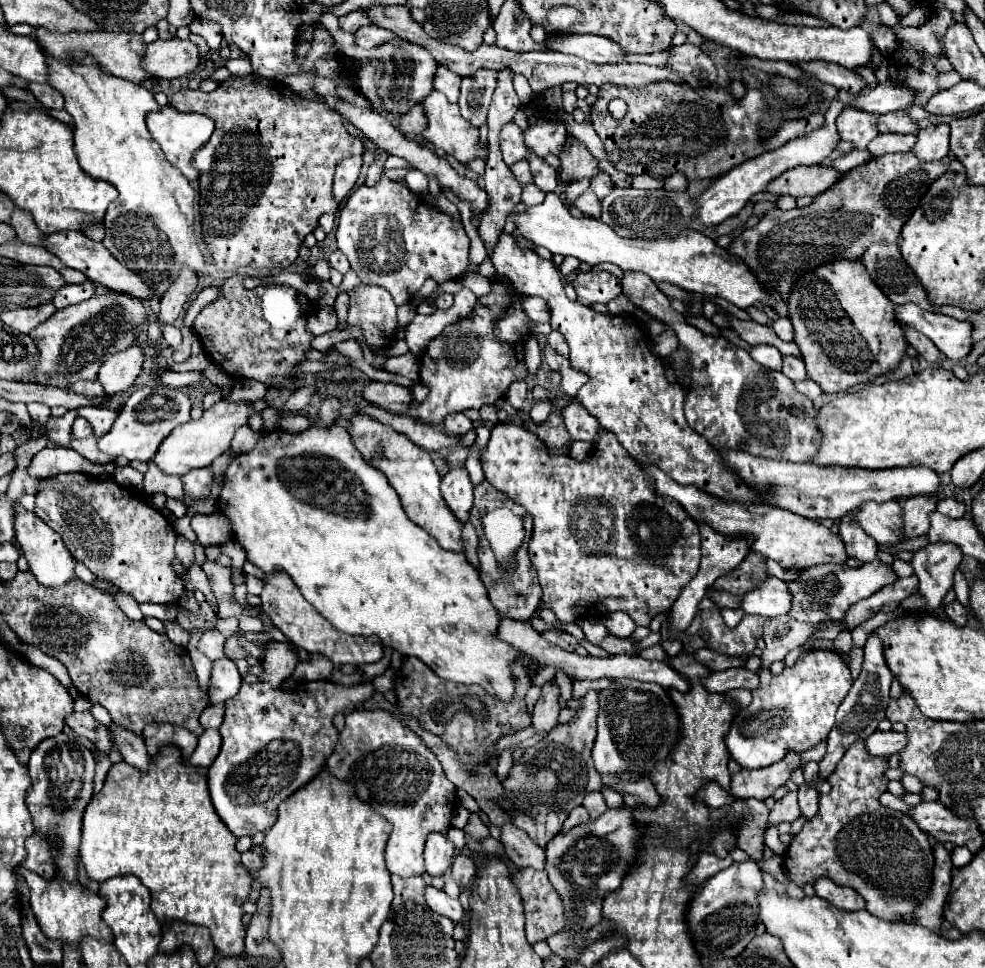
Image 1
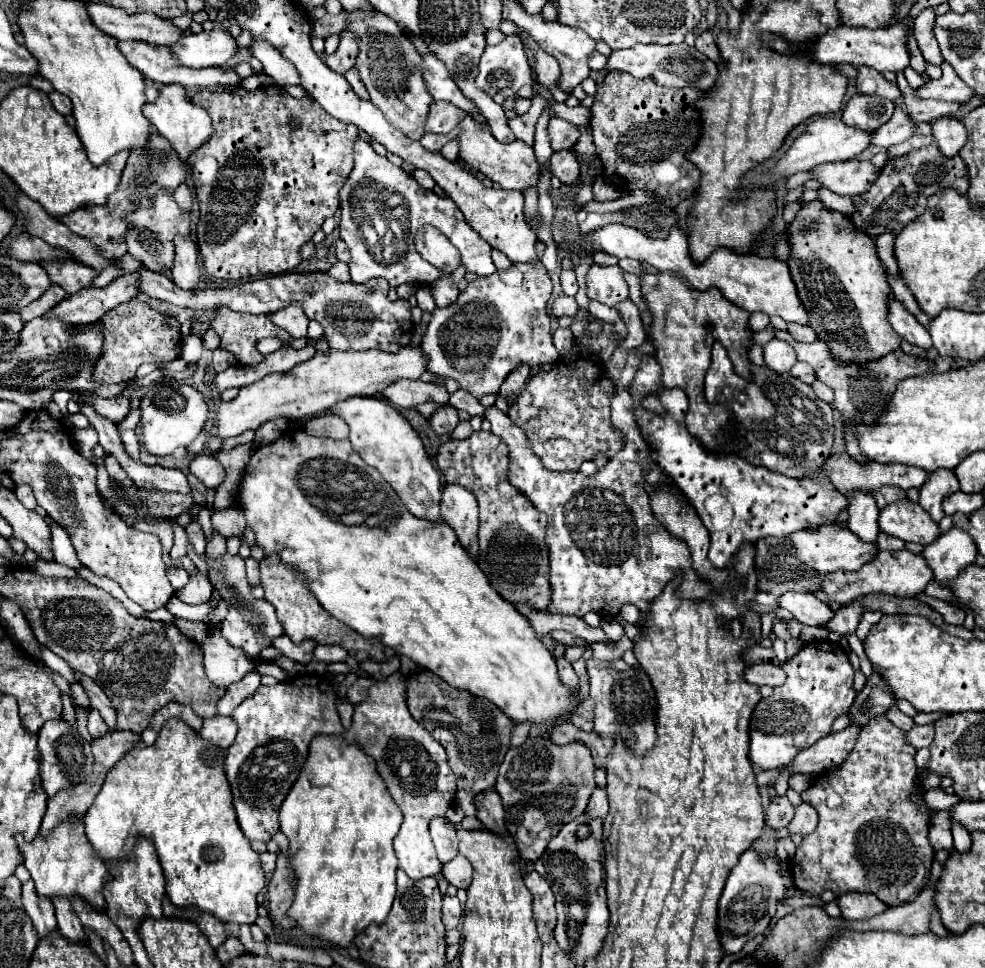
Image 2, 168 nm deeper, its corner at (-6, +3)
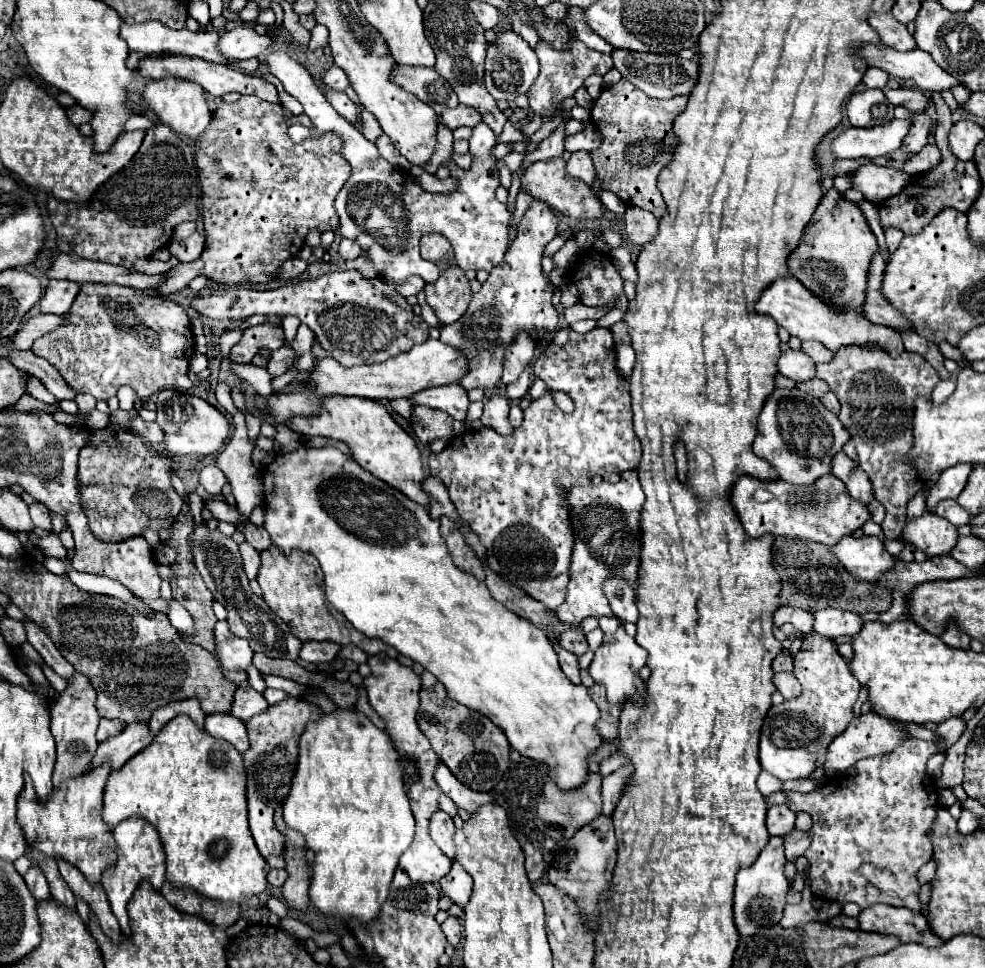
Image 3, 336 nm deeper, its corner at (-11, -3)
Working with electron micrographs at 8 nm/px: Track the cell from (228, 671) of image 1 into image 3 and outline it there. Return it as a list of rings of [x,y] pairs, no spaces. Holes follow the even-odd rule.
[[[225,620],[215,624],[215,640],[217,640],[219,660],[221,660],[221,664],[225,668],[229,668],[229,670],[235,670],[235,668],[245,670],[251,664],[253,650],[249,646],[249,642],[245,642],[245,638],[235,636],[229,630],[229,624]]]

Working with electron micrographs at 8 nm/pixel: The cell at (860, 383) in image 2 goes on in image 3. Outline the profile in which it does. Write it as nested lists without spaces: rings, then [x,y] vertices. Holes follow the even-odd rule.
[[[857,348],[837,350],[833,362],[817,366],[817,378],[825,380],[831,392],[839,396],[839,420],[851,436],[843,452],[867,472],[875,498],[885,506],[887,516],[881,524],[885,536],[889,540],[899,540],[905,526],[907,502],[923,488],[917,470],[909,462],[915,396],[931,394],[939,382],[937,370],[919,354],[903,352],[897,358],[889,358],[889,354],[877,348]]]

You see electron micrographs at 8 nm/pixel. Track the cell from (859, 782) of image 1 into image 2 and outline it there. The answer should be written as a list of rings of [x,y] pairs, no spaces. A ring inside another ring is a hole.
[[[886,716],[872,718],[856,740],[848,758],[832,772],[826,772],[814,780],[814,784],[802,792],[802,800],[818,810],[818,828],[804,836],[792,858],[792,880],[798,890],[818,896],[822,890],[832,890],[836,896],[844,892],[868,892],[882,900],[886,906],[912,902],[928,884],[932,872],[934,850],[928,840],[930,816],[926,806],[916,806],[908,800],[908,794],[916,786],[916,748],[908,748],[904,732],[898,730]]]

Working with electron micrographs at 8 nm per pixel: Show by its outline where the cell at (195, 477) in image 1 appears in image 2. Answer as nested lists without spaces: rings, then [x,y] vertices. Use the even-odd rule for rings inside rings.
[[[198,454],[190,464],[190,472],[200,482],[204,482],[206,488],[216,488],[226,476],[224,468],[220,466],[220,462],[212,454]]]

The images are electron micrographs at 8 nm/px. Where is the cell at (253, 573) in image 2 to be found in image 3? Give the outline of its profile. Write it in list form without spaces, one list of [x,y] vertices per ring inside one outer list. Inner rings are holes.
[[[249,542],[239,544],[239,550],[241,550],[241,558],[243,558],[243,570],[245,570],[247,578],[253,580],[257,576],[257,572],[259,572],[259,564],[261,564],[259,552]]]

